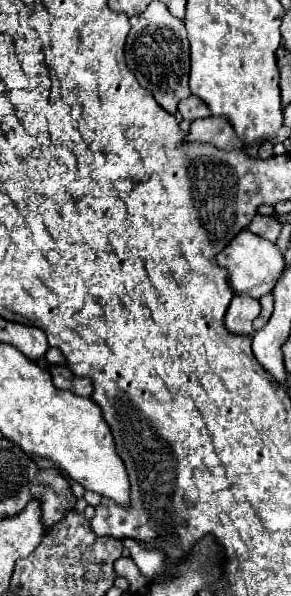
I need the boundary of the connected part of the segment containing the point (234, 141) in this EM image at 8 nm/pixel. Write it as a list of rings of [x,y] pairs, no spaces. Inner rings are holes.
[[[205,117],[193,121],[185,143],[209,143],[223,151],[243,149],[241,139],[237,139],[233,127],[225,117]]]

